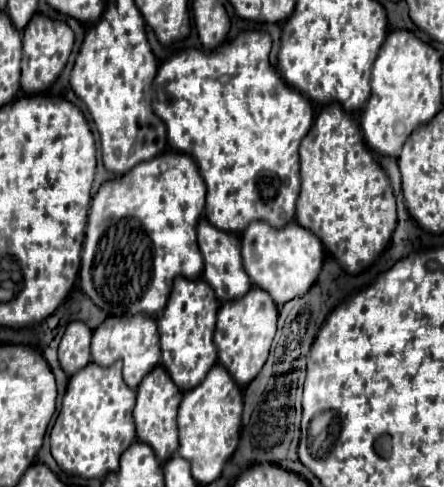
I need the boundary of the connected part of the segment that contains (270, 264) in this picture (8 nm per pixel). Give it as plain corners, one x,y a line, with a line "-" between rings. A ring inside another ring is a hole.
254,220
242,232
244,244
244,268
252,278
252,284
270,292
278,306
286,304
296,296
304,296
308,288
320,274
324,260
324,246
308,228
302,228
296,222
286,224
284,228
274,228
268,222

